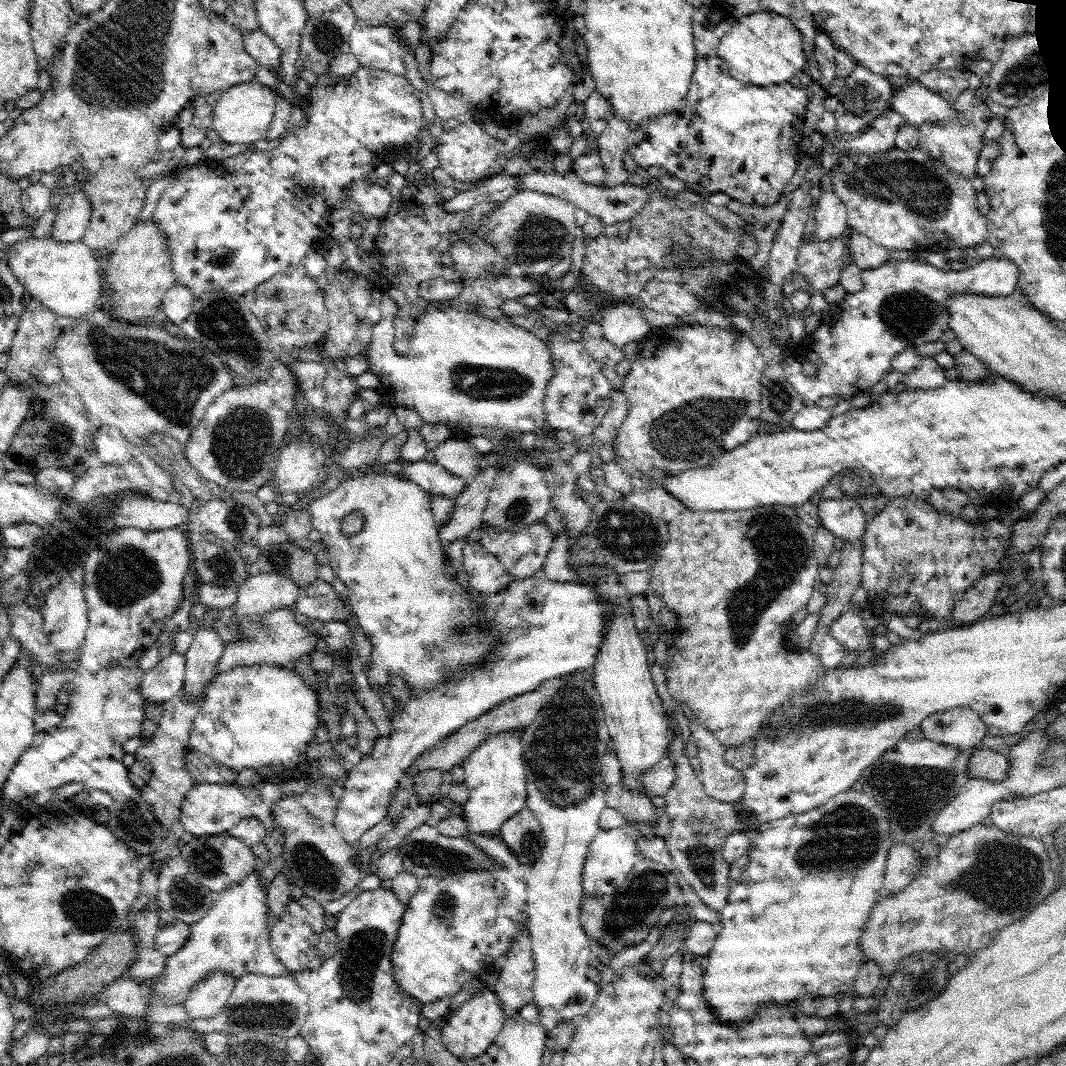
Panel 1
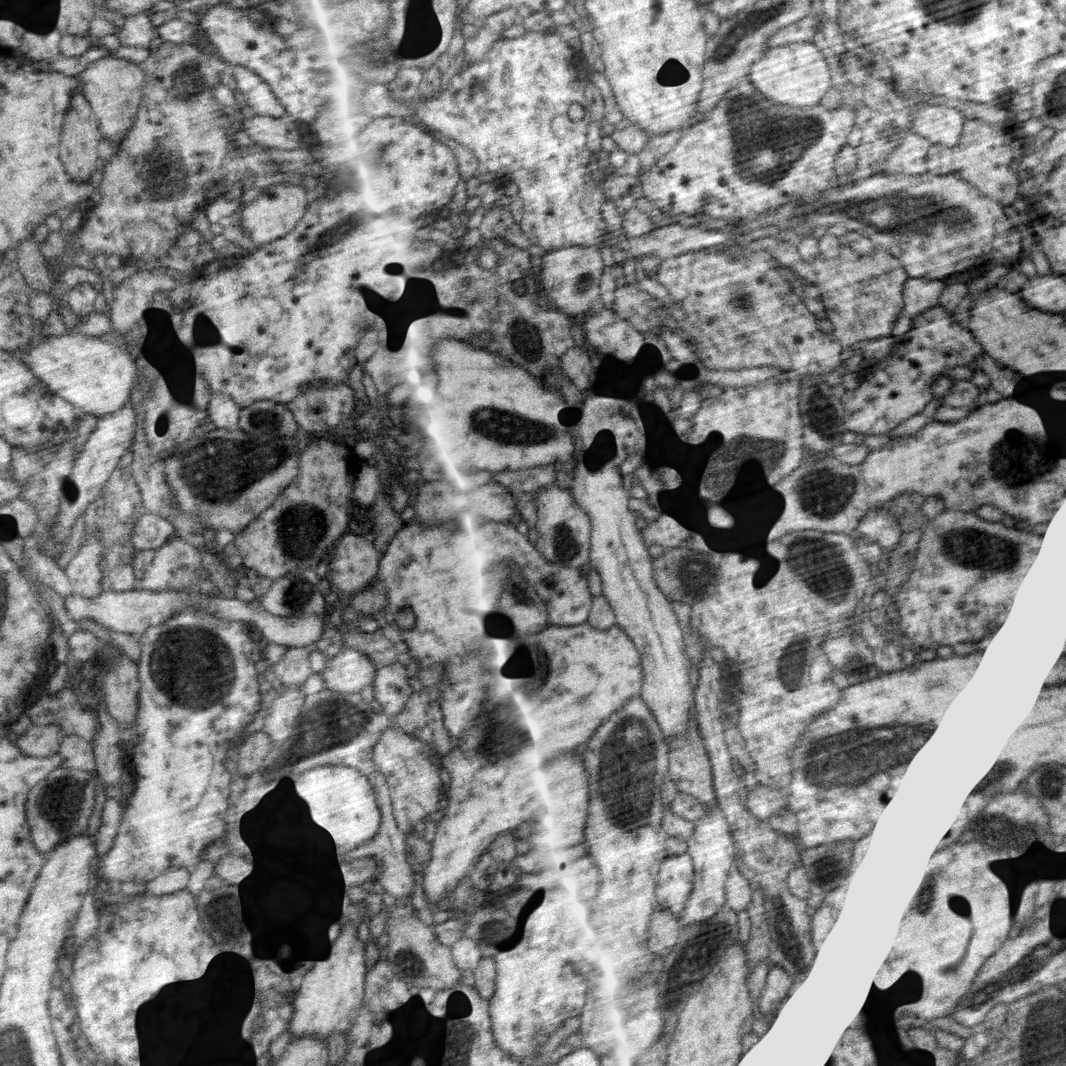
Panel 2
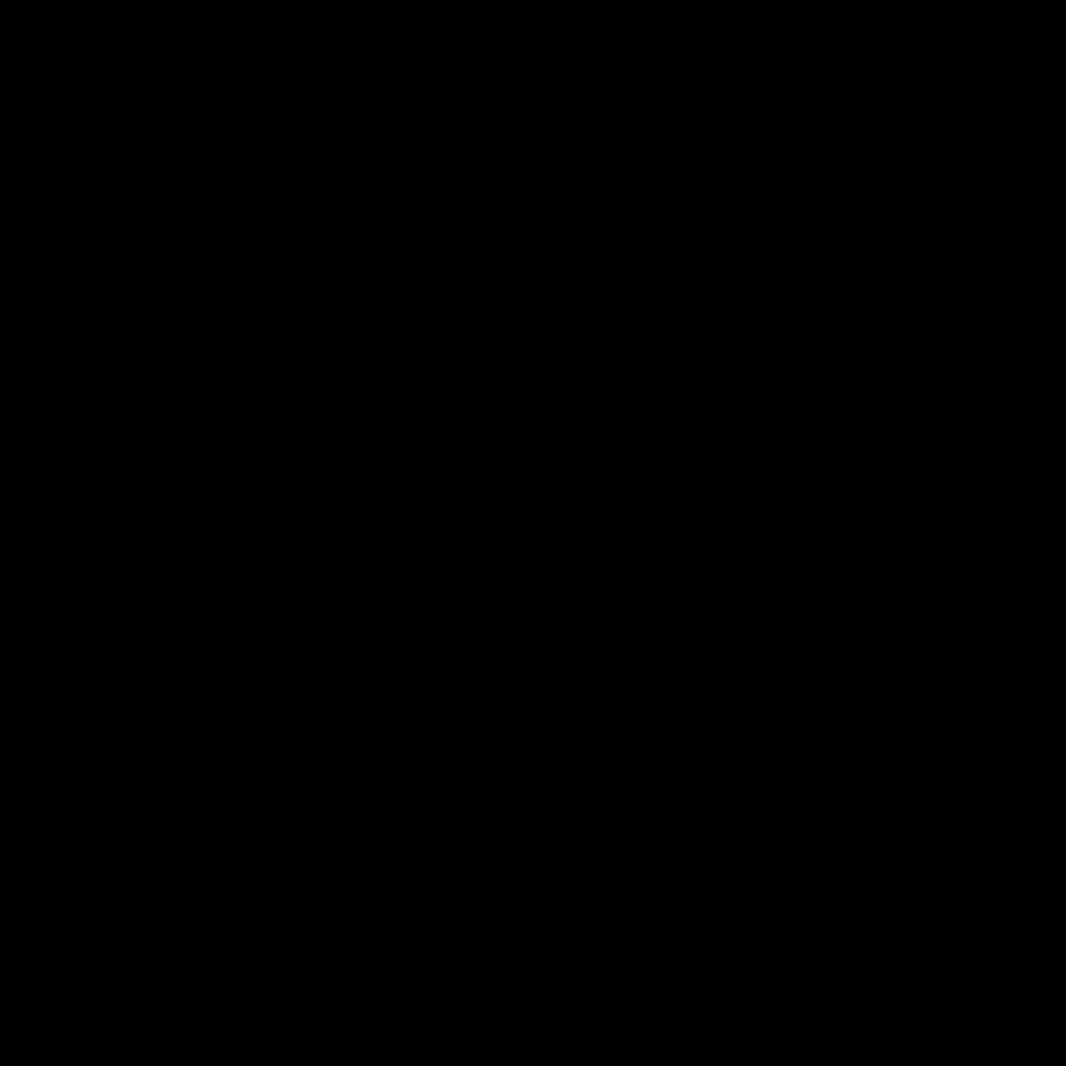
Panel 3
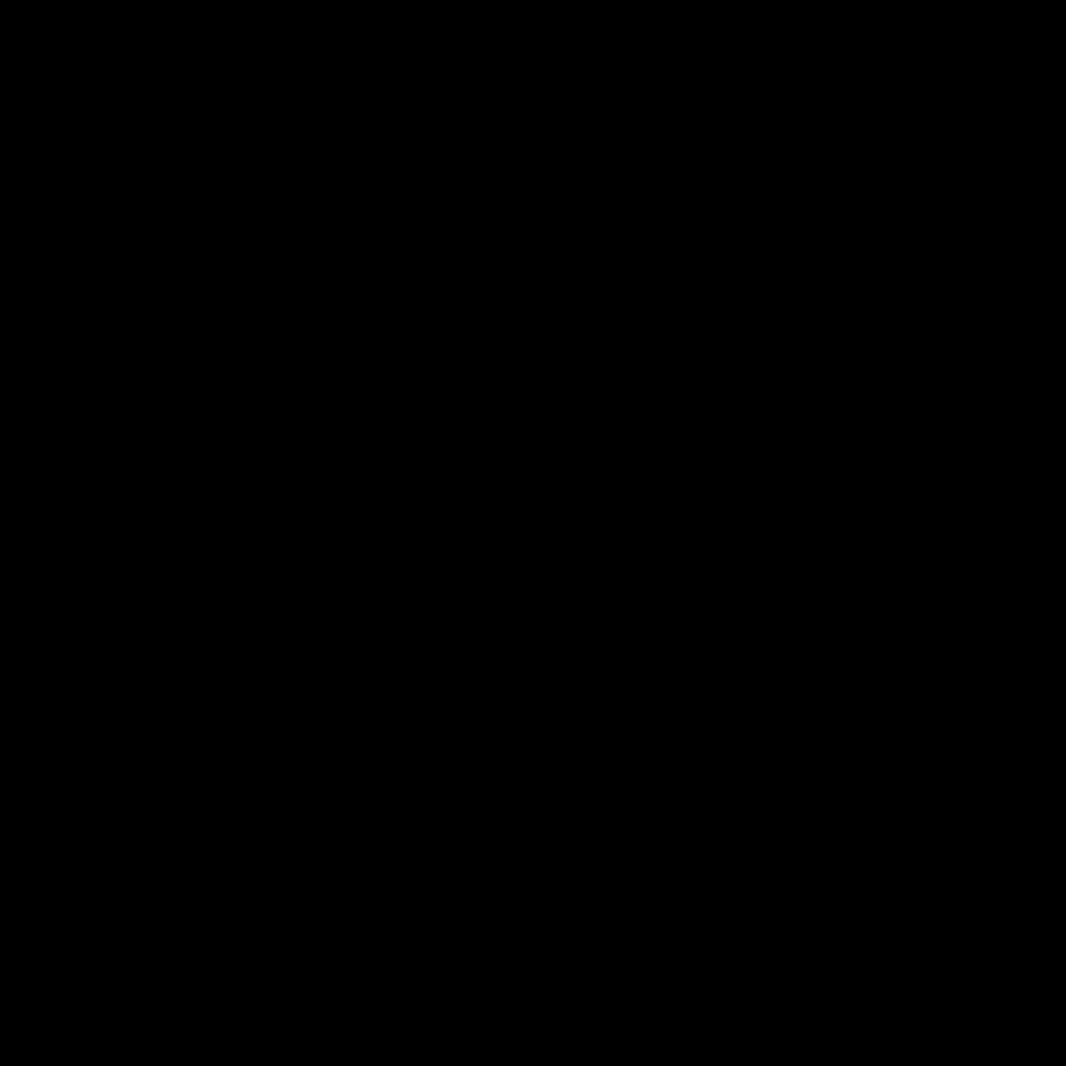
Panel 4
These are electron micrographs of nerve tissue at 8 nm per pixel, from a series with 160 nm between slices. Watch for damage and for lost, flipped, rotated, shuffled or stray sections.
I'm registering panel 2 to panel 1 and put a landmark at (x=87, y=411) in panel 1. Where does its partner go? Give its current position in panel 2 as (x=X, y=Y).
(x=143, y=516)

